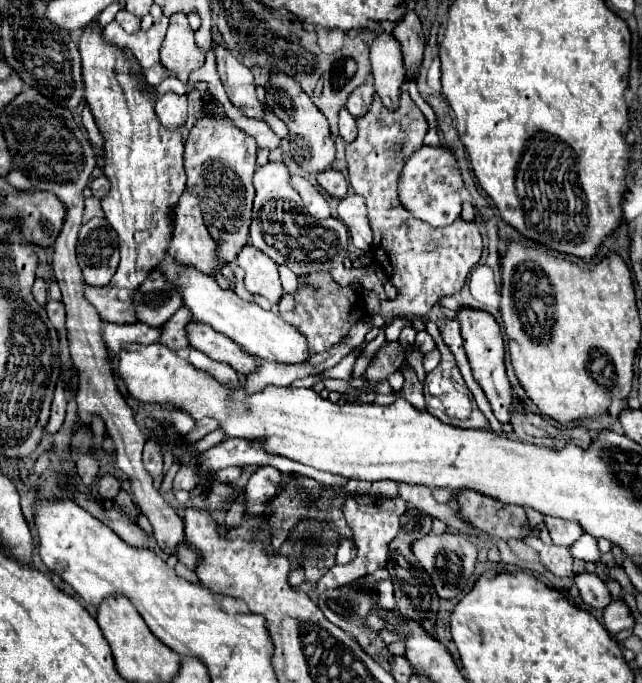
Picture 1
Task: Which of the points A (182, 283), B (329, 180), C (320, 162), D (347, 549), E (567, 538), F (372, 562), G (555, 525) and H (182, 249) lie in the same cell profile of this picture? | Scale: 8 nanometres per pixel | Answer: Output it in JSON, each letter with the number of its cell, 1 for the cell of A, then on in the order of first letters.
{"A":1,"B":2,"C":3,"D":4,"E":5,"F":6,"G":5,"H":7}

